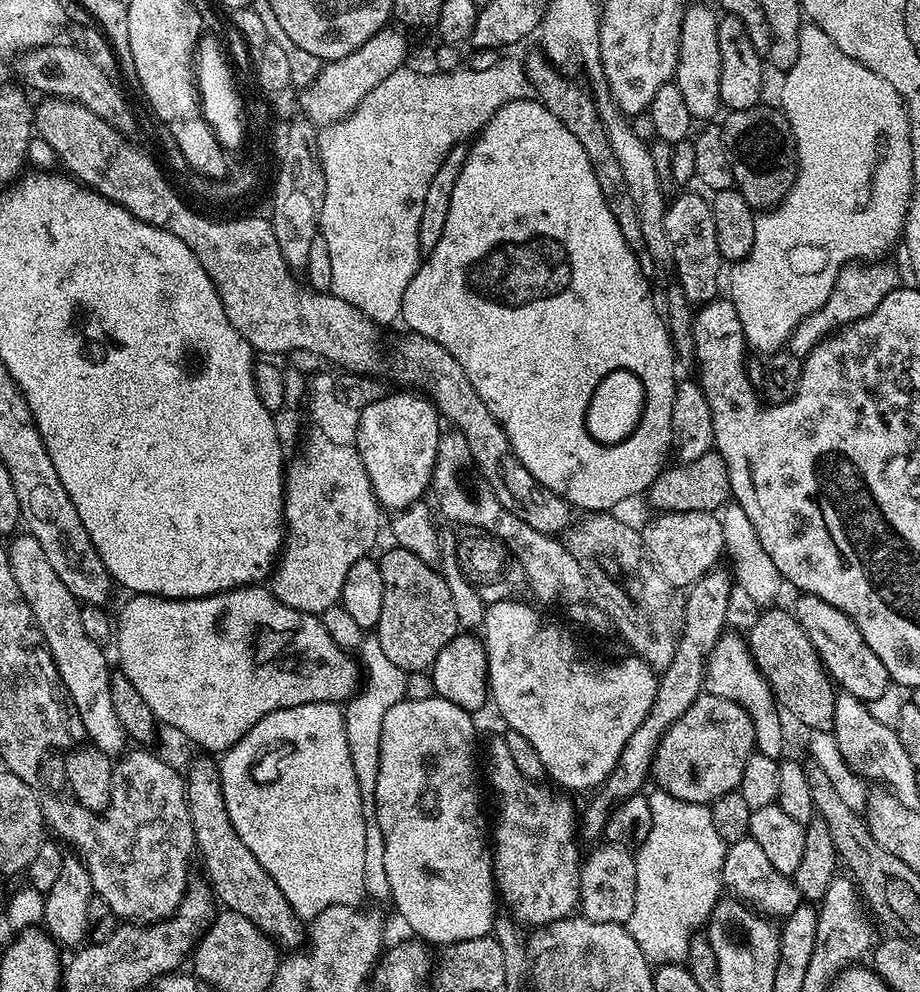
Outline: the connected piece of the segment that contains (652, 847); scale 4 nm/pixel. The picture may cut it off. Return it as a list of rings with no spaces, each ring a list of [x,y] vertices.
[[[656,790],[653,793],[648,796],[652,819],[650,834],[635,853],[638,886],[634,896],[634,914],[628,919],[626,927],[634,942],[638,942],[638,950],[642,950],[648,963],[661,966],[687,961],[693,937],[707,925],[712,907],[721,899],[726,845],[722,838],[718,838],[718,830],[714,830],[709,805],[682,802],[669,792]]]

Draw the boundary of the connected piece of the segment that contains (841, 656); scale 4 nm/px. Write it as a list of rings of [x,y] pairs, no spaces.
[[[824,602],[824,628],[807,628],[806,634],[818,649],[828,675],[847,695],[869,702],[885,694],[890,685],[890,677],[886,666],[882,666],[882,658],[878,658],[878,654],[874,654],[874,650],[866,646],[866,638],[862,638],[856,623],[842,614],[838,606]]]

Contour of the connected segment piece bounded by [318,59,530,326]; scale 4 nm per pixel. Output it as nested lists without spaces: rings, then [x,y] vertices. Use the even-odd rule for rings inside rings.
[[[501,59],[488,70],[428,73],[408,67],[400,67],[386,82],[378,82],[346,119],[321,131],[324,133],[318,147],[325,174],[319,235],[330,250],[330,292],[377,326],[400,320],[406,288],[422,263],[418,226],[422,222],[426,190],[430,190],[434,174],[438,174],[452,148],[464,142],[460,140],[471,141],[498,110],[525,99],[530,92],[529,73],[516,60]]]

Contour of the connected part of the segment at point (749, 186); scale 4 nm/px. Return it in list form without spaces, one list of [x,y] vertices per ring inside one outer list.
[[[764,107],[747,108],[741,112],[729,111],[728,121],[722,124],[729,141],[740,140],[740,152],[744,155],[744,161],[735,165],[734,187],[754,210],[768,210],[768,202],[774,202],[774,198],[788,197],[796,185],[798,171],[794,144],[783,111],[776,109],[775,112],[772,108]]]

